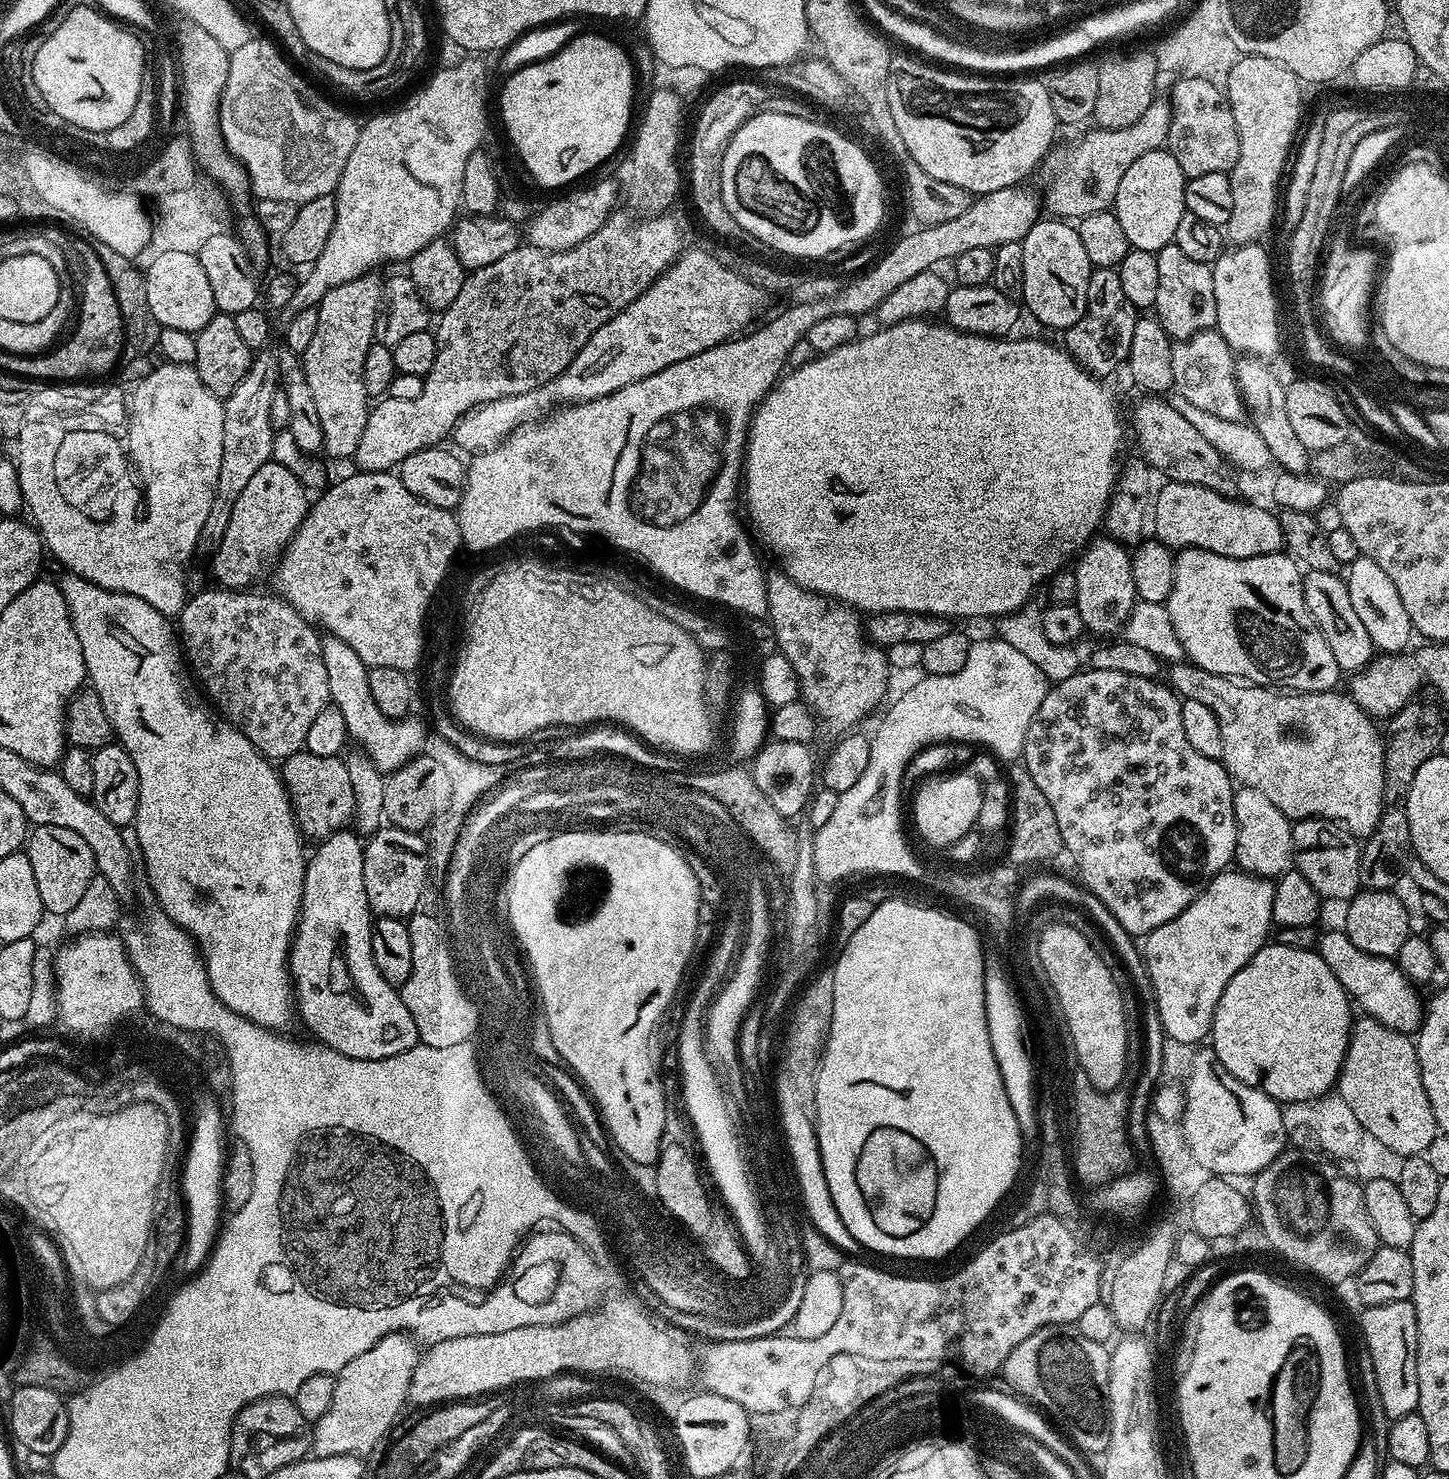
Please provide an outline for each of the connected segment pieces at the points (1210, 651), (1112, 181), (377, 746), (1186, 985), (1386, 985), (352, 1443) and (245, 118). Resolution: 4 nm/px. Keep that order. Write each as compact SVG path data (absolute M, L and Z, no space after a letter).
M1181 548L1175 553L1175 557L1174 586L1170 590L1166 603L1170 622L1174 622L1174 634L1178 634L1178 642L1182 642L1184 655L1191 663L1215 676L1227 676L1253 686L1267 686L1273 690L1331 692L1339 685L1336 683L1342 679L1340 667L1338 662L1334 662L1334 653L1330 650L1330 646L1326 646L1326 638L1322 638L1322 630L1318 630L1314 618L1310 618L1310 610L1306 610L1302 568L1291 556L1275 552L1269 556L1255 556L1254 558L1239 560L1238 558L1226 558L1222 554L1207 552L1201 548Z
M1154 99L1146 112L1130 126L1122 126L1121 129L1100 128L1074 141L1072 149L1057 147L1042 164L1045 180L1043 207L1047 211L1049 208L1053 217L1068 222L1079 222L1083 216L1109 211L1116 203L1118 182L1122 174L1130 170L1130 162L1138 162L1142 154L1167 145L1173 105L1165 100Z
M325 635L322 640L322 662L326 662L326 682L330 682L329 701L340 707L346 718L346 730L353 741L357 740L364 755L372 759L372 765L382 773L397 772L413 756L424 751L426 727L413 718L393 718L382 714L374 698L370 698L370 686L366 666L354 650L342 638Z
M1225 870L1219 872L1218 875L1204 887L1202 894L1198 894L1198 898L1194 902L1190 902L1190 906L1186 906L1186 910L1182 910L1182 914L1178 914L1170 922L1158 926L1158 930L1154 930L1143 937L1143 962L1147 968L1147 975L1151 984L1151 995L1156 995L1154 1009L1160 1018L1165 1037L1167 1037L1171 1043L1173 1040L1176 1044L1196 1044L1199 1040L1207 1041L1209 1039L1212 1031L1212 1019L1218 1010L1218 1002L1222 998L1222 990L1226 990L1230 978L1234 978L1234 974L1238 974L1238 970L1242 970L1242 966L1246 966L1246 962L1250 962L1250 958L1254 958L1254 954L1258 954L1258 950L1264 947L1266 941L1269 939L1270 933L1273 931L1272 907L1274 906L1275 883L1273 883L1271 879L1252 875L1243 870L1235 870L1236 872L1232 871L1233 870Z
M1342 930L1328 932L1319 937L1318 951L1320 957L1334 970L1334 978L1344 987L1344 991L1358 1005L1359 1011L1366 1016L1373 1016L1378 1022L1390 1026L1405 1034L1412 1034L1424 1022L1425 1001L1420 1001L1417 985L1409 980L1401 968L1396 967L1395 959L1387 956L1366 954L1350 942Z
M391 1332L389 1336L381 1338L377 1344L366 1354L358 1354L346 1366L342 1366L340 1372L335 1373L336 1385L334 1386L334 1398L322 1414L314 1422L310 1432L310 1452L312 1456L337 1456L338 1454L350 1454L361 1458L367 1457L367 1452L376 1448L376 1443L387 1434L400 1412L400 1407L408 1400L408 1387L412 1385L412 1372L416 1369L422 1355L421 1349L416 1349L417 1341L411 1335L404 1332Z
M253 38L246 42L246 46L238 46L228 57L228 73L226 74L226 90L222 90L222 102L220 103L220 129L224 144L228 147L228 153L243 164L248 172L248 183L250 192L257 201L262 199L273 199L275 201L290 202L297 206L310 202L310 198L322 198L335 193L338 182L342 178L342 170L346 170L346 161L354 151L354 146L358 142L358 134L361 125L356 124L356 120L348 112L343 112L336 104L331 104L324 96L319 96L316 92L308 89L308 84L284 61L284 56L268 40Z

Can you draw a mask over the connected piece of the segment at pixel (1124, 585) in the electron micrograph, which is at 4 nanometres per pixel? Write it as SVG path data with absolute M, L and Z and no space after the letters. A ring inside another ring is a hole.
M1111 538L1093 539L1079 553L1076 560L1076 597L1074 603L1089 633L1112 638L1123 629L1130 610L1138 597L1132 573L1132 557L1129 549ZM1116 632L1116 634L1115 634Z

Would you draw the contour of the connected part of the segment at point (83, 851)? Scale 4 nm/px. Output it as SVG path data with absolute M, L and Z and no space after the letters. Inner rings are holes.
M35 825L26 841L26 854L30 858L30 867L34 869L34 882L38 882L38 898L42 898L42 906L49 917L63 918L67 912L74 910L74 906L78 906L78 901L82 899L86 886L90 886L93 876L97 875L90 846L86 846L84 839L78 838L74 830L63 826Z

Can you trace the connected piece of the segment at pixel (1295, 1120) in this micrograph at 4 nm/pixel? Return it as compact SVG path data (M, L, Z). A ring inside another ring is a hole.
M1338 1094L1319 1096L1314 1099L1299 1100L1283 1107L1283 1126L1292 1130L1296 1125L1309 1126L1319 1137L1320 1150L1323 1153L1348 1164L1352 1164L1353 1173L1361 1180L1373 1180L1386 1177L1388 1181L1396 1181L1402 1171L1402 1160L1389 1147L1374 1138L1352 1112L1344 1107L1344 1100Z

